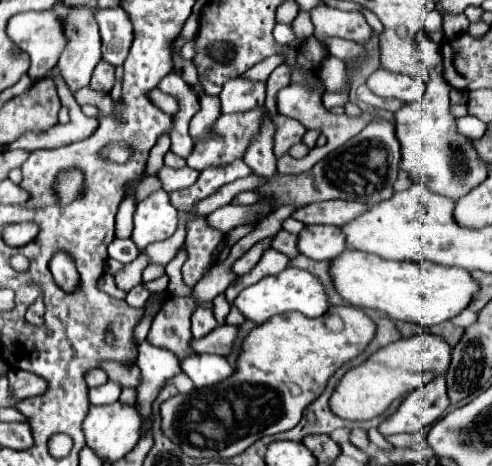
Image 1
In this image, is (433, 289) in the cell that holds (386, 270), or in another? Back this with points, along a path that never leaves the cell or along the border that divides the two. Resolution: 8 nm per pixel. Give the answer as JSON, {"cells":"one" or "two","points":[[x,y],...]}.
{"cells":"one","points":[[398,287]]}

